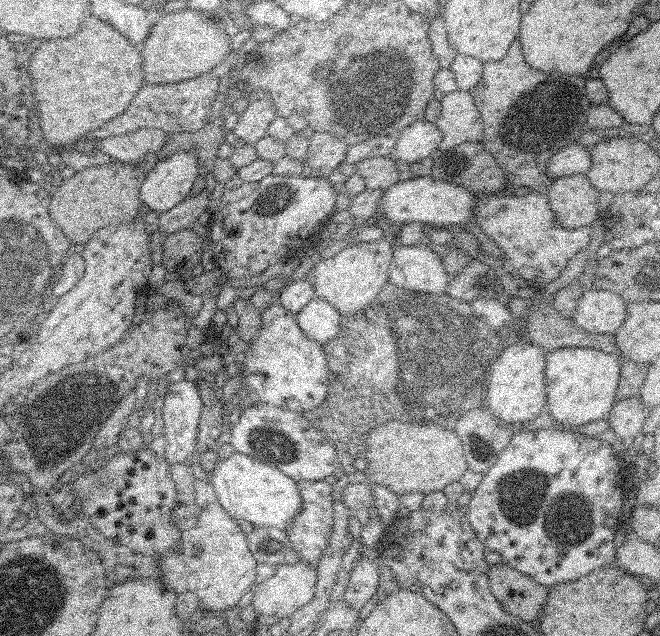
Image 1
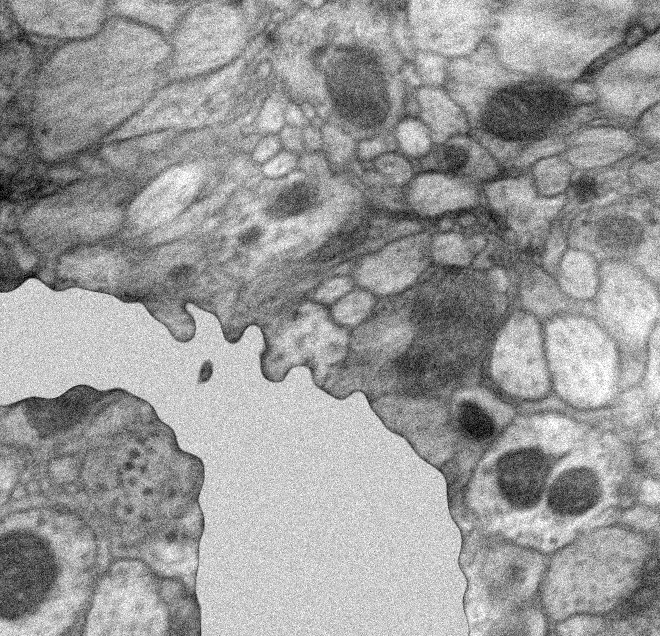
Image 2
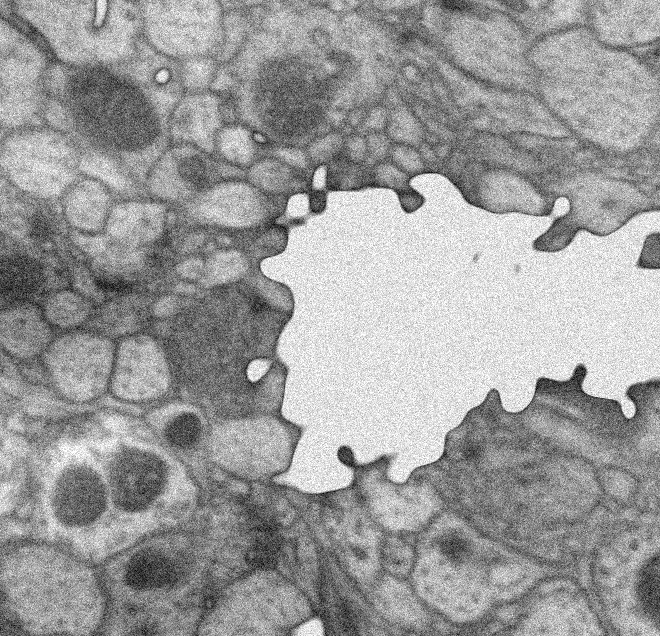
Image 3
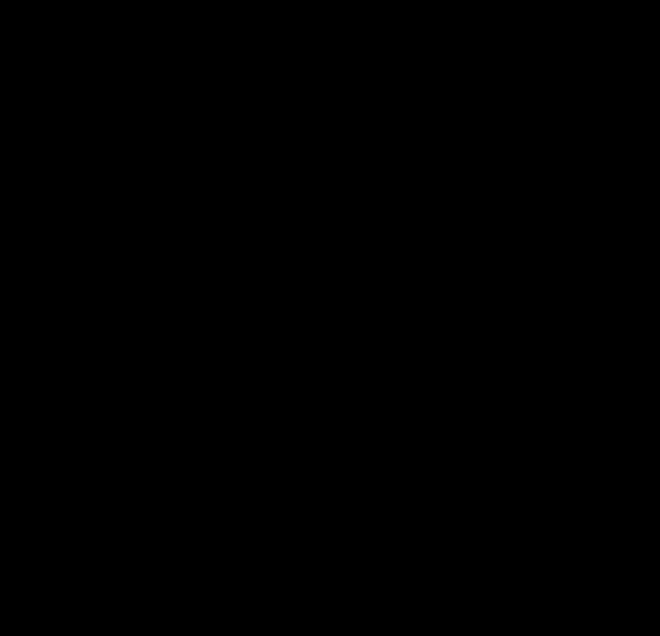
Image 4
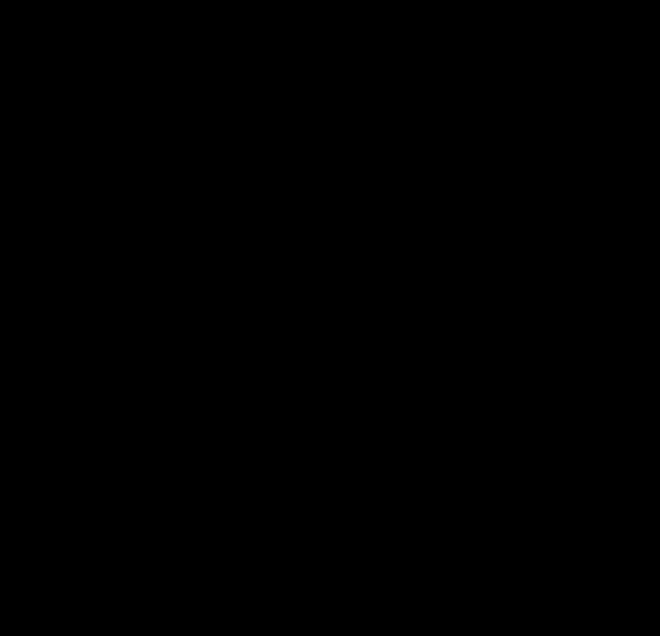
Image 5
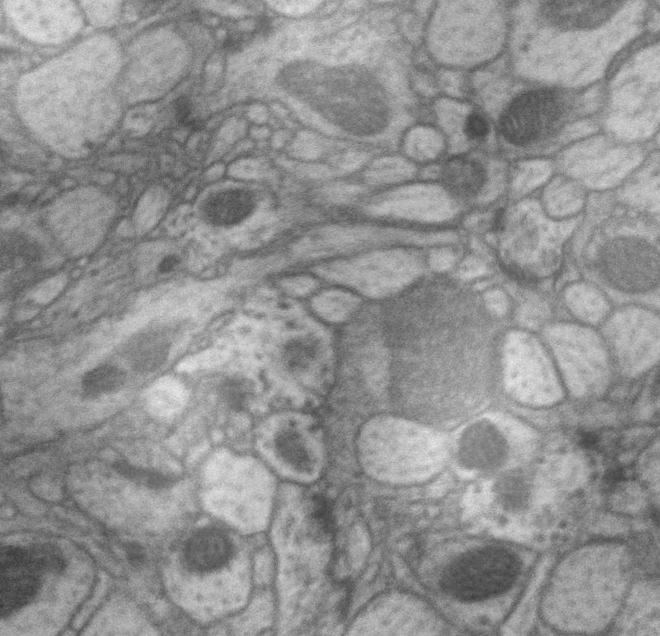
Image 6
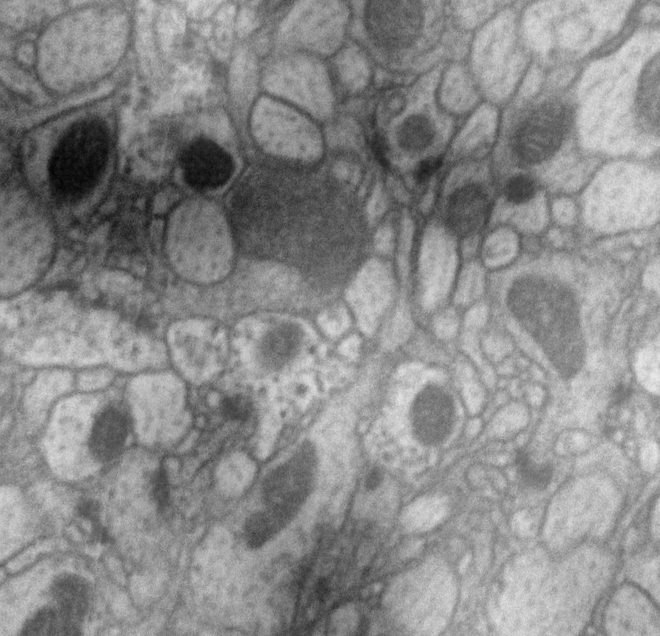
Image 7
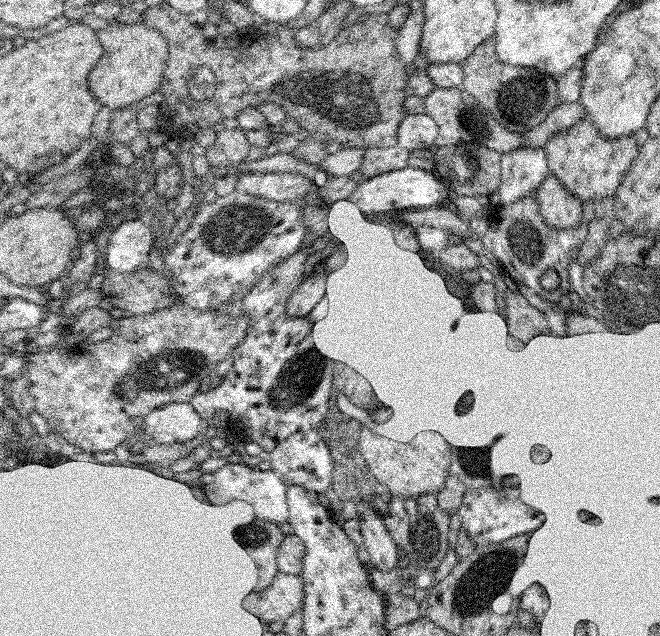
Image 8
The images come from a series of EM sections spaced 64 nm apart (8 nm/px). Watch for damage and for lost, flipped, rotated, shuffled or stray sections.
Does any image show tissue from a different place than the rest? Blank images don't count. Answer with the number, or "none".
none

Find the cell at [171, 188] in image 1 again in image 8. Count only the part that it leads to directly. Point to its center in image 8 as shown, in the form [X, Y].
[127, 253]

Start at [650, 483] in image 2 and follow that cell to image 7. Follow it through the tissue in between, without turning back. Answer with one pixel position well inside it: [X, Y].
[170, 29]

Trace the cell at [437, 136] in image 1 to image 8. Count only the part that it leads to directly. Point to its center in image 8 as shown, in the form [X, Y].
[419, 131]

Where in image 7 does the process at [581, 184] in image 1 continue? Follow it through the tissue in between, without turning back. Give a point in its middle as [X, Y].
[458, 92]

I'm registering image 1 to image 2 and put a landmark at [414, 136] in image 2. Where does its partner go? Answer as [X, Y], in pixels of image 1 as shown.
[416, 141]

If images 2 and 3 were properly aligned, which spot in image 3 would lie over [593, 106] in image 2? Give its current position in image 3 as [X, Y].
[41, 95]

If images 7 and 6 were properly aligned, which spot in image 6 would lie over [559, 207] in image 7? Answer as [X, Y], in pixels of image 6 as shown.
[454, 89]

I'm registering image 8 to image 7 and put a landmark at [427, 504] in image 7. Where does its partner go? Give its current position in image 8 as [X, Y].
[140, 239]

